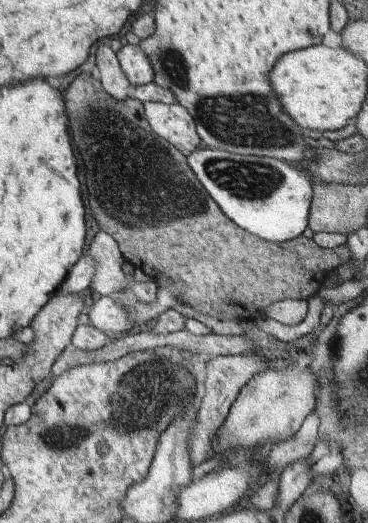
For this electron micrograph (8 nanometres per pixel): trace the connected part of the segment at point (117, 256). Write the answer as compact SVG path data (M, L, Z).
M100 231L95 235L87 253L95 259L95 262L98 261L97 270L90 285L93 293L99 297L114 297L130 289L127 275L122 270L126 259L116 241L108 233Z

